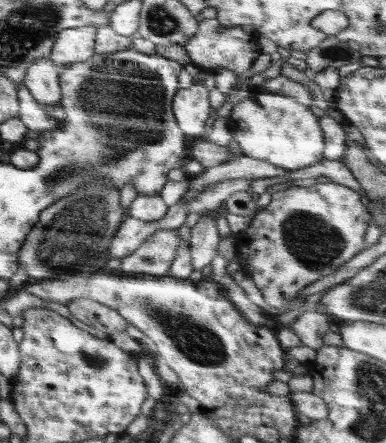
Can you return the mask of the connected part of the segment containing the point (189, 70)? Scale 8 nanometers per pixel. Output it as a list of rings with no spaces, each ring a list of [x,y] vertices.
[[[192,62],[185,66],[185,82],[172,100],[177,126],[187,136],[201,136],[211,114],[209,93],[201,76],[206,71]]]

